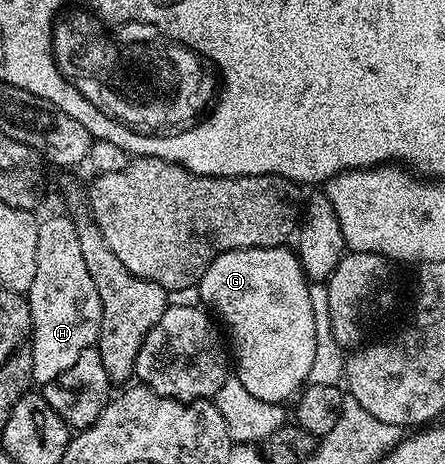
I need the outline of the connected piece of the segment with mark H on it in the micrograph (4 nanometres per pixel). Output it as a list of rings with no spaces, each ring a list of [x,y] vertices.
[[[52,215],[39,225],[35,262],[37,275],[33,275],[33,283],[25,296],[31,308],[29,348],[33,359],[33,382],[42,387],[69,371],[69,367],[77,363],[77,355],[98,342],[103,304],[85,268],[81,243],[70,216]]]

